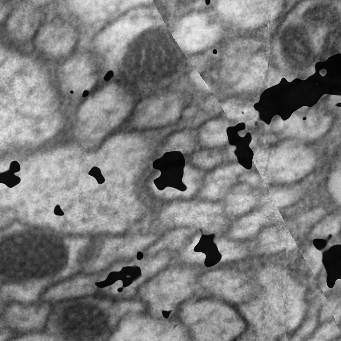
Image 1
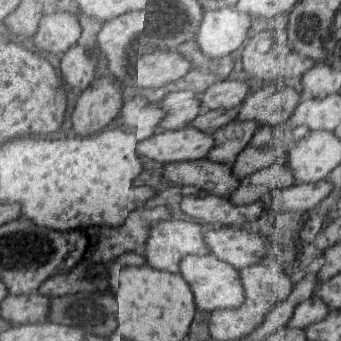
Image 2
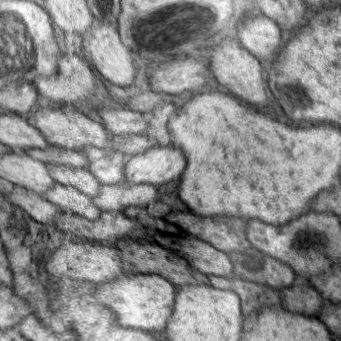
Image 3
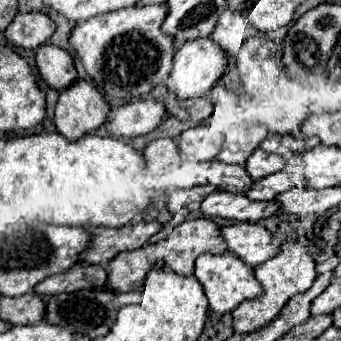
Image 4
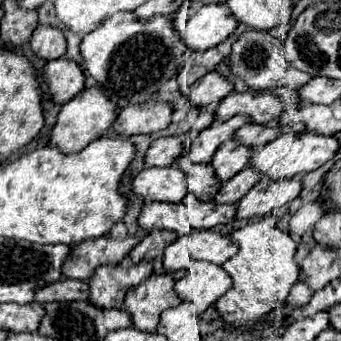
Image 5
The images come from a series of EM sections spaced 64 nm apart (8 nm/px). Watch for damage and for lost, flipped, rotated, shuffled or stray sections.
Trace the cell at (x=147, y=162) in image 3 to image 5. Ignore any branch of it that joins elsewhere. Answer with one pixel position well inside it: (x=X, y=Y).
(x=161, y=184)

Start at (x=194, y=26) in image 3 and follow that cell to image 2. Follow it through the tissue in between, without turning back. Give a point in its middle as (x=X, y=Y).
(x=155, y=8)

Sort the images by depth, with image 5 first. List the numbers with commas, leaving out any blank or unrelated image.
5, 1, 4, 2, 3

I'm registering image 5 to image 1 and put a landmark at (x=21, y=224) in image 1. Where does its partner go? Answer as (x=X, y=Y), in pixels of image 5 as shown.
(x=0, y=234)

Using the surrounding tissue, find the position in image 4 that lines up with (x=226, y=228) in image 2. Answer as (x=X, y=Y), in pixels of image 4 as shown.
(x=251, y=222)

